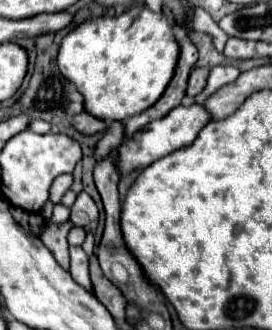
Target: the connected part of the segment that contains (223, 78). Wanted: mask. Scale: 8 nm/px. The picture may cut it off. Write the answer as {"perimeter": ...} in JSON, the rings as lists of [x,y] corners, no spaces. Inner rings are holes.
{"perimeter":[[[217,65],[217,67],[211,67],[211,73],[209,73],[209,81],[207,81],[207,87],[203,89],[203,93],[199,93],[195,97],[197,103],[205,101],[205,97],[209,97],[211,93],[215,93],[219,87],[227,85],[227,83],[233,83],[237,77],[239,77],[239,69],[237,67],[231,67],[231,65]]]}

